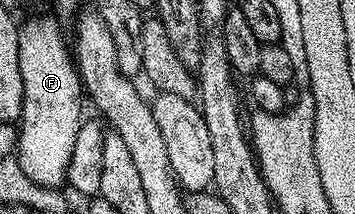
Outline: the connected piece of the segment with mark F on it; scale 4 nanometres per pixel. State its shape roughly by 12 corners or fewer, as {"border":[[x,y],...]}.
{"border":[[60,18],[19,25],[17,156],[67,180],[85,90]]}

